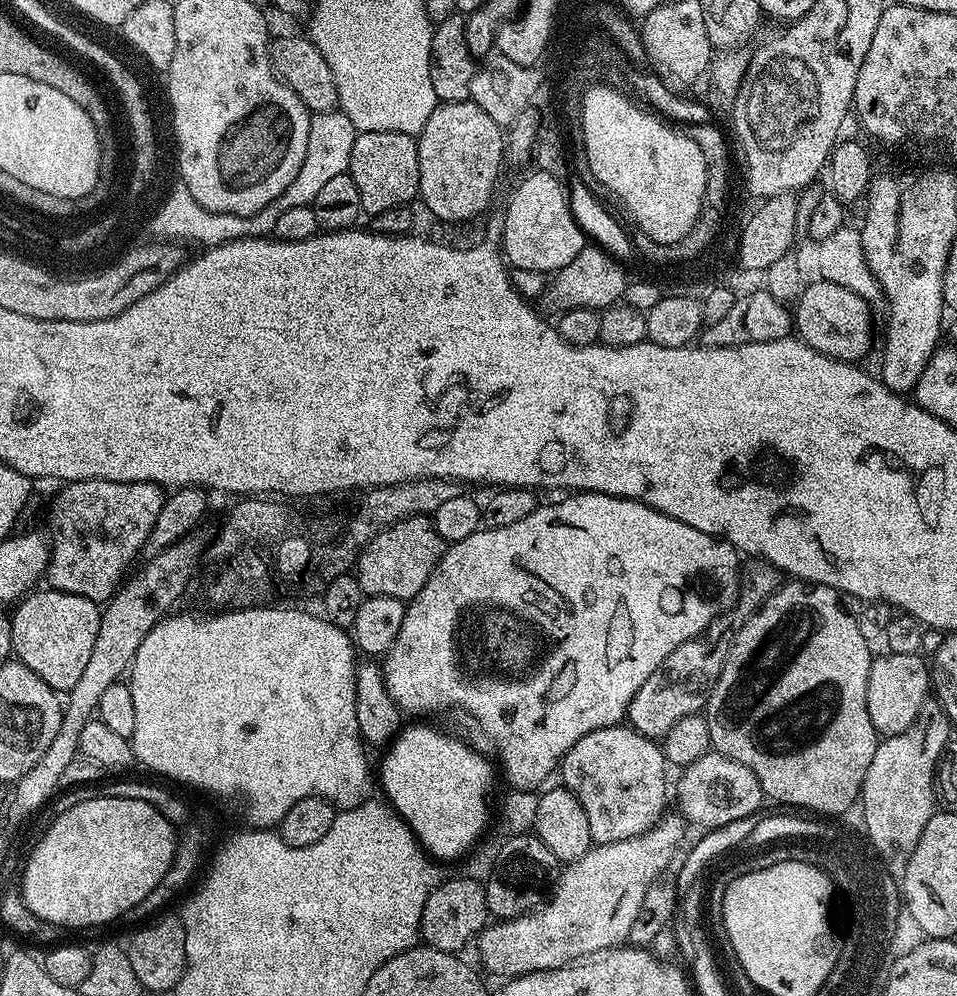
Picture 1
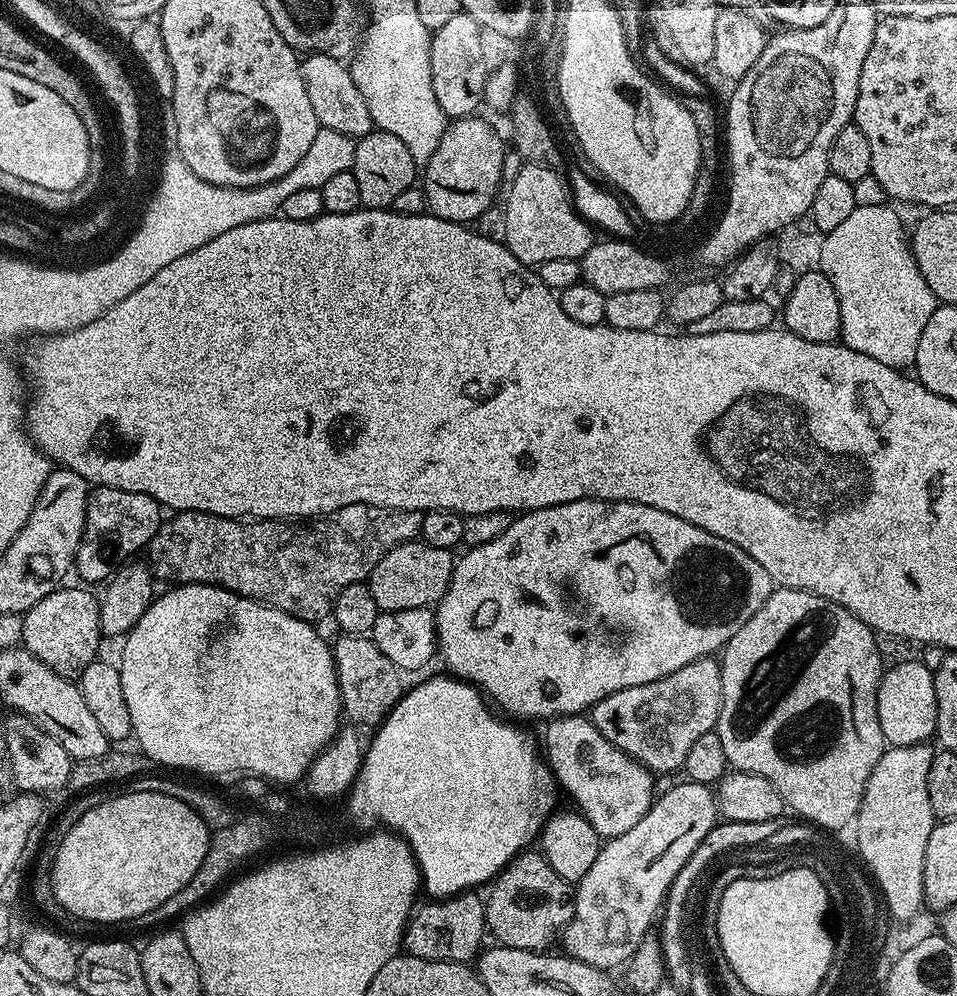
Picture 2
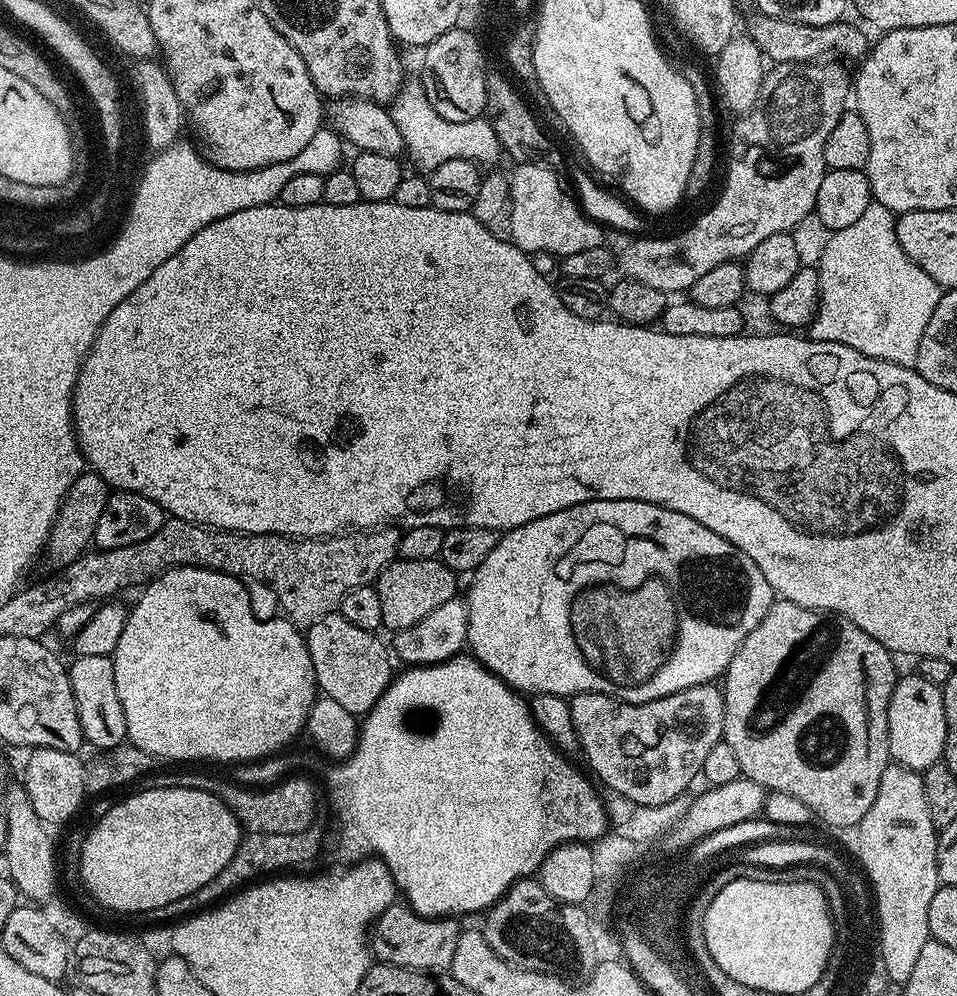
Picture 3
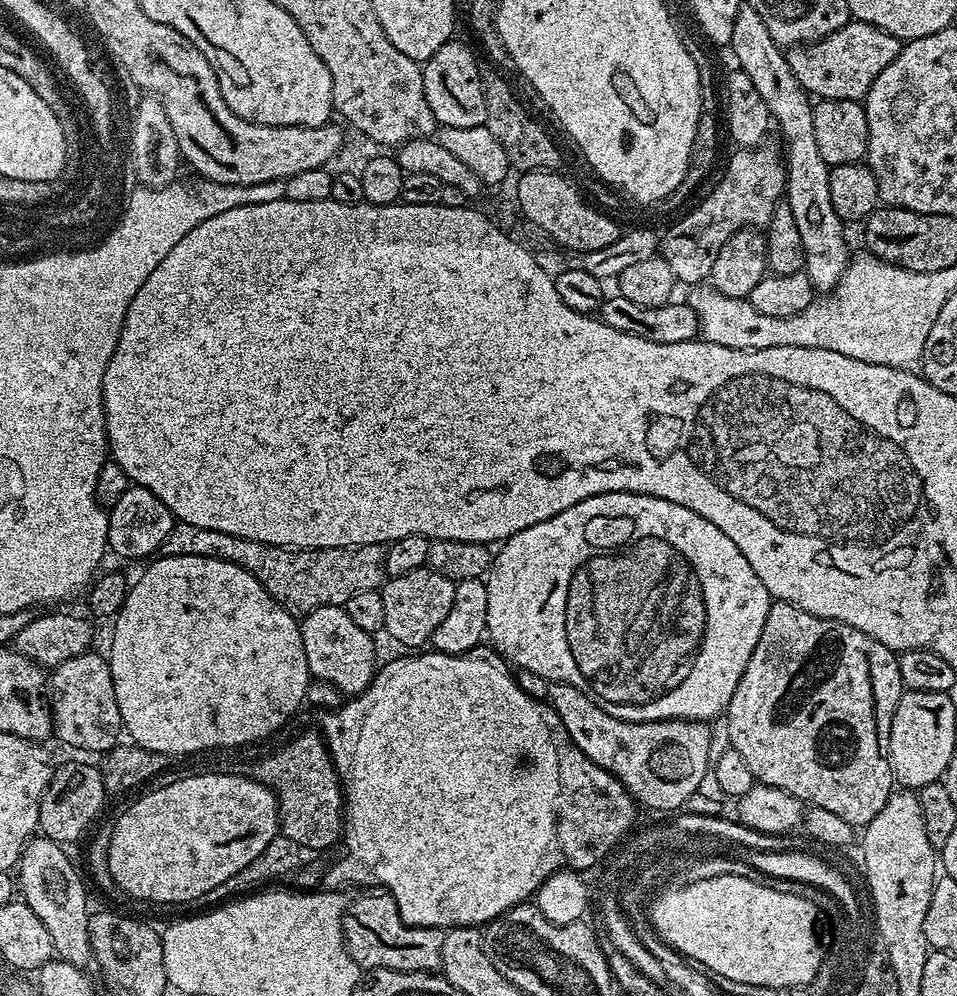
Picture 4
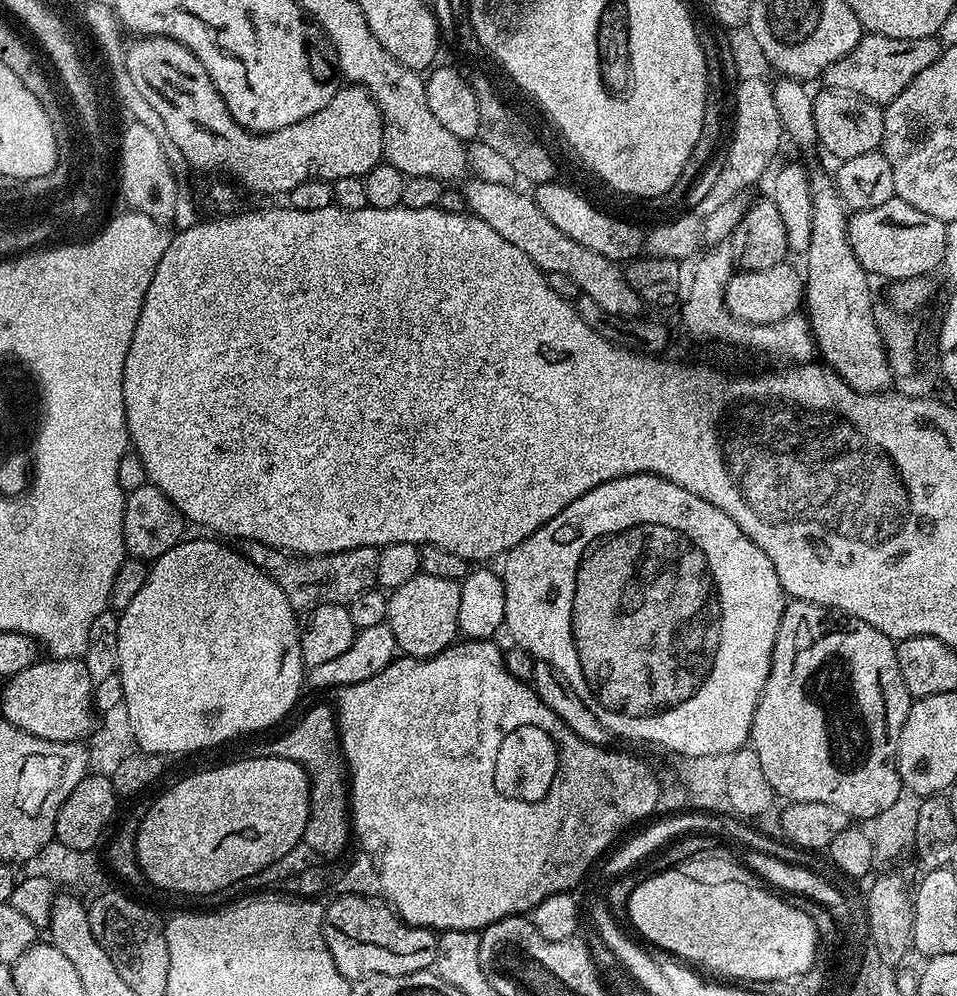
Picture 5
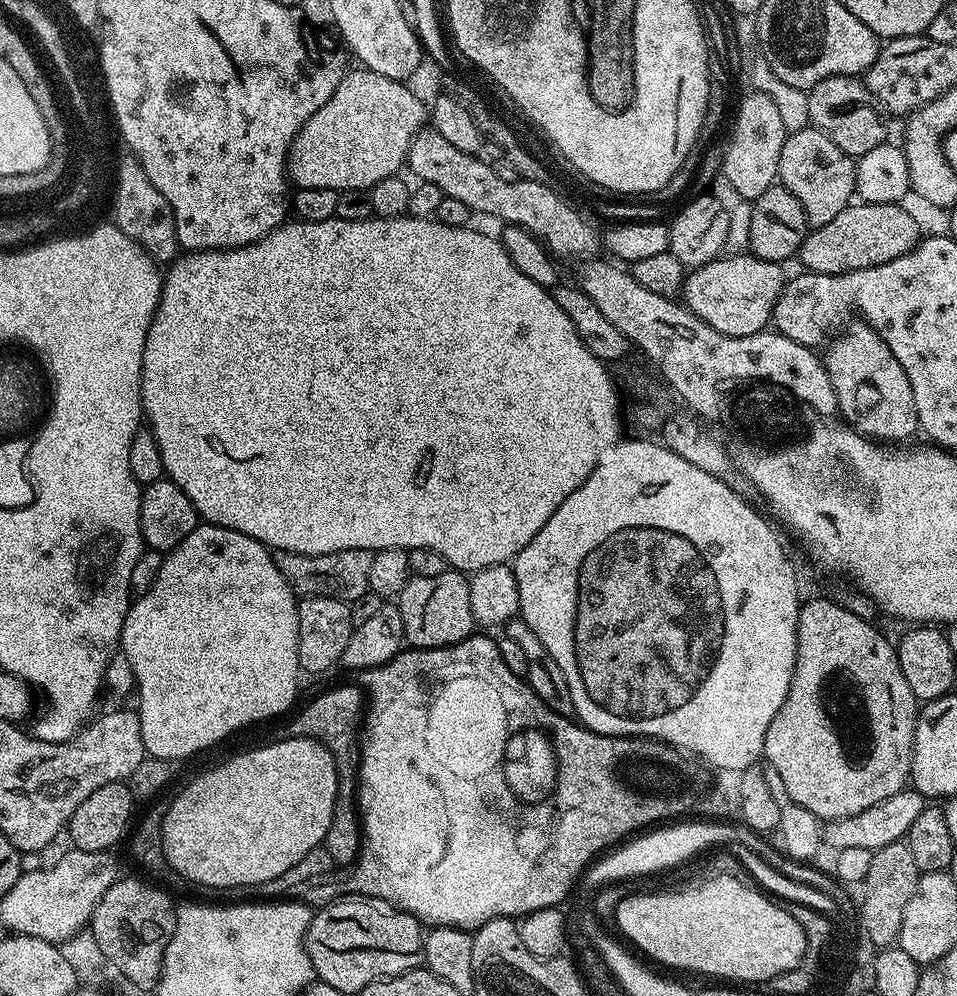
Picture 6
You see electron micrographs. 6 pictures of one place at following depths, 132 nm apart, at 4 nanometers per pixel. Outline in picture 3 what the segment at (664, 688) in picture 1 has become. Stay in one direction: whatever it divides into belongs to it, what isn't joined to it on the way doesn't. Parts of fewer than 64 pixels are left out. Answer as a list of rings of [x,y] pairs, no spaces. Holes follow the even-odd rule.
[[[715,683],[699,684],[666,694],[666,698],[654,698],[654,702],[631,704],[601,692],[580,692],[571,697],[570,718],[574,722],[579,751],[584,751],[592,767],[591,775],[601,785],[604,783],[609,793],[625,796],[642,806],[656,807],[687,793],[692,788],[692,779],[703,773],[710,746],[723,741],[724,693]]]

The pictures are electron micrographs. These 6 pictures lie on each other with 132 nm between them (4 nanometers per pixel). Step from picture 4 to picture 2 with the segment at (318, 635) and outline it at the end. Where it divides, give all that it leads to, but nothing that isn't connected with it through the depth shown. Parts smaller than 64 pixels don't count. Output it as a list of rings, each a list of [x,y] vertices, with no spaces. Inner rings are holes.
[[[347,634],[337,635],[335,644],[331,645],[332,657],[336,663],[336,673],[338,674],[338,686],[340,687],[340,707],[343,715],[348,716],[353,725],[372,724],[371,726],[379,726],[384,723],[384,719],[391,714],[394,706],[399,702],[400,697],[406,691],[405,677],[402,675],[398,666],[394,666],[394,662],[390,662],[390,658],[386,658],[386,654],[382,654],[382,650],[378,650],[378,646],[368,636],[350,636]]]

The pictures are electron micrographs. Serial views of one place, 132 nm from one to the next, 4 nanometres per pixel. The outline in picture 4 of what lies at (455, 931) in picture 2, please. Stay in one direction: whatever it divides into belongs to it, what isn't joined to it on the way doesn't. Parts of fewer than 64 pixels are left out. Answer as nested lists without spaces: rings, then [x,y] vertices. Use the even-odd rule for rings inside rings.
[[[380,890],[375,894],[360,894],[356,901],[347,905],[344,914],[344,945],[348,948],[349,954],[354,962],[359,964],[361,969],[389,968],[399,972],[432,972],[439,969],[442,958],[442,942],[444,932],[439,928],[419,928],[413,924],[406,923],[400,917],[398,906],[394,898],[387,892]]]

